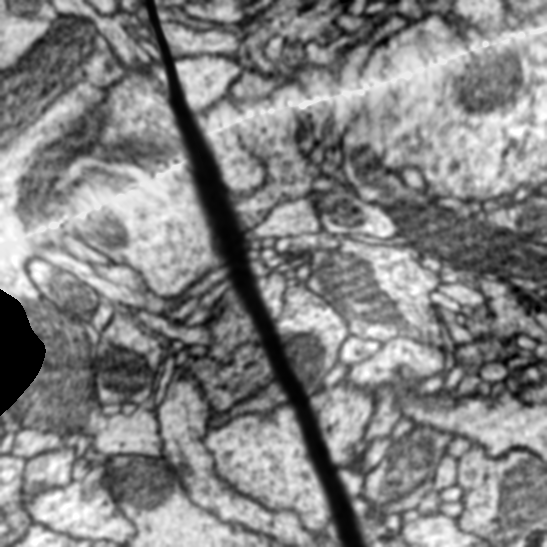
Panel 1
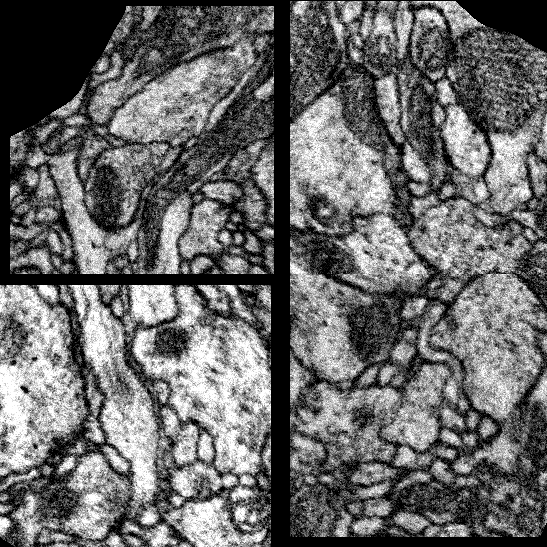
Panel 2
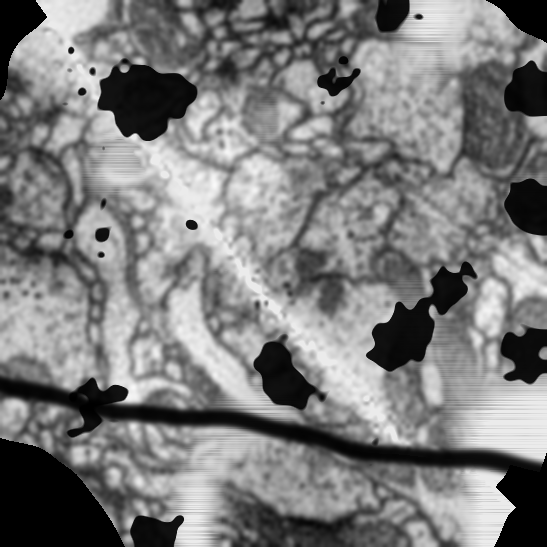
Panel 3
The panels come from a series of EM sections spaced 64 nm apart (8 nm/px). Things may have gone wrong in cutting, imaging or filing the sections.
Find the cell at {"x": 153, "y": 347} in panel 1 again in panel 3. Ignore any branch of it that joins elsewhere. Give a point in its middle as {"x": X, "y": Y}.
{"x": 489, "y": 307}

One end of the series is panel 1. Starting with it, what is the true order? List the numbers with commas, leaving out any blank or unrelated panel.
1, 2, 3

